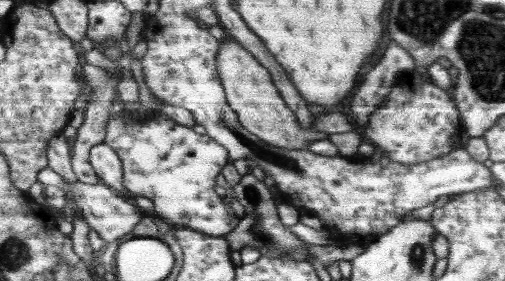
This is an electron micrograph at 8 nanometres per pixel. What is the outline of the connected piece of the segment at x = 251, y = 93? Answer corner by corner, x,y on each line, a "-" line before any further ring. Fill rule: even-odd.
230,36
217,42
215,67
226,97
226,102
236,113
244,129
257,135
262,141
276,147
288,149
308,149
308,144
316,140
328,139
328,134
314,130
302,129
296,121
296,115
288,109
278,89
272,83
272,76
238,41

